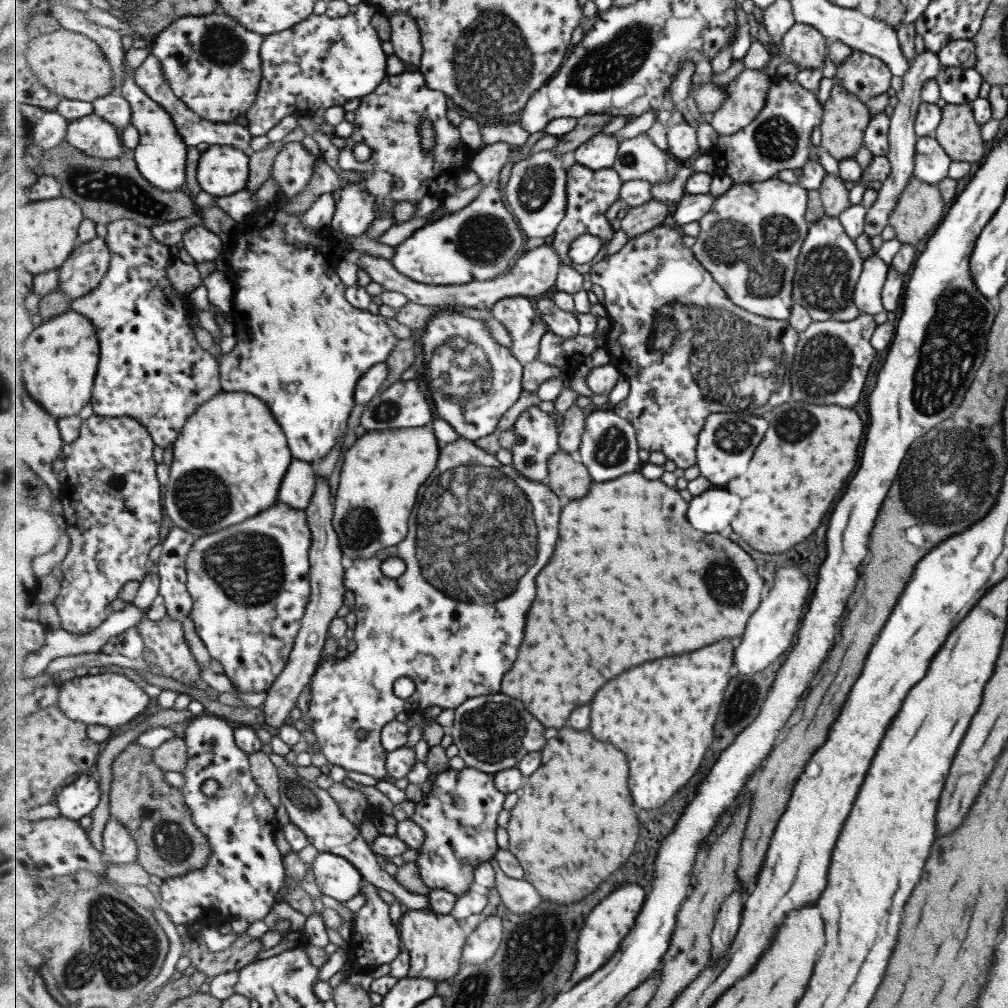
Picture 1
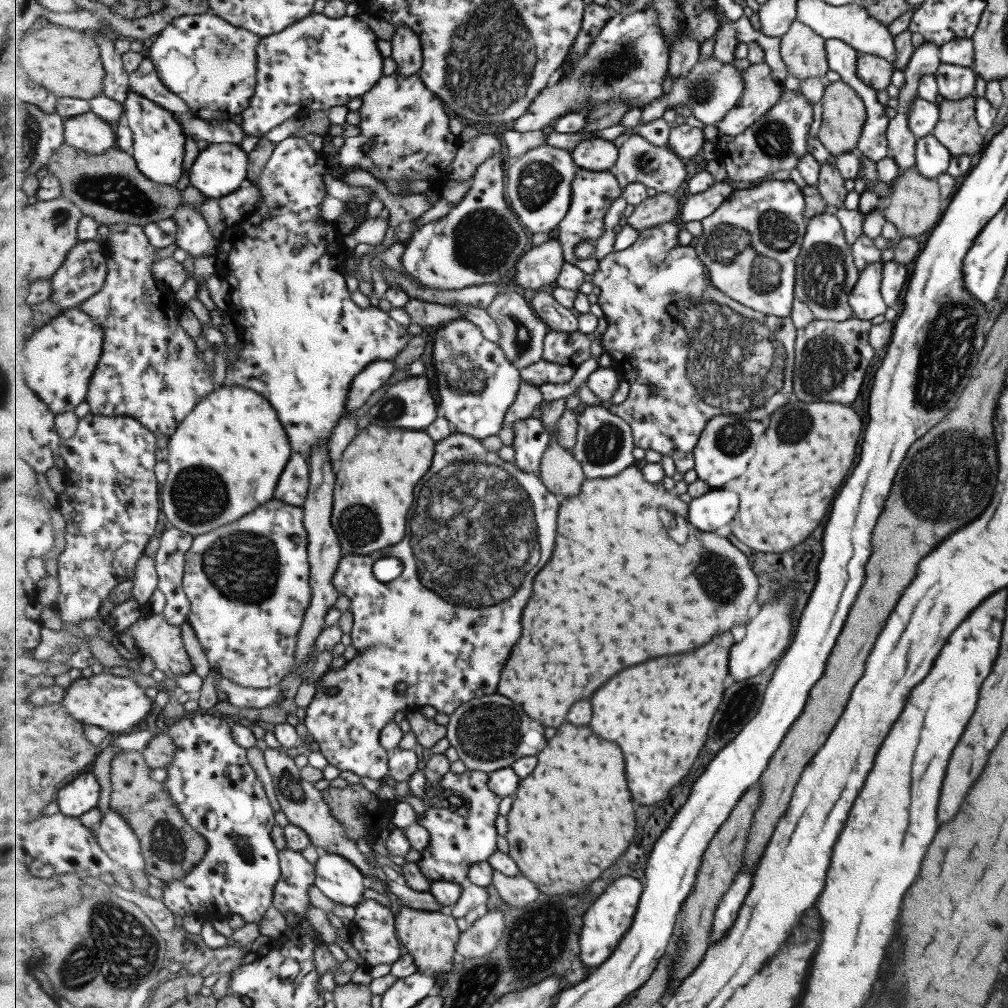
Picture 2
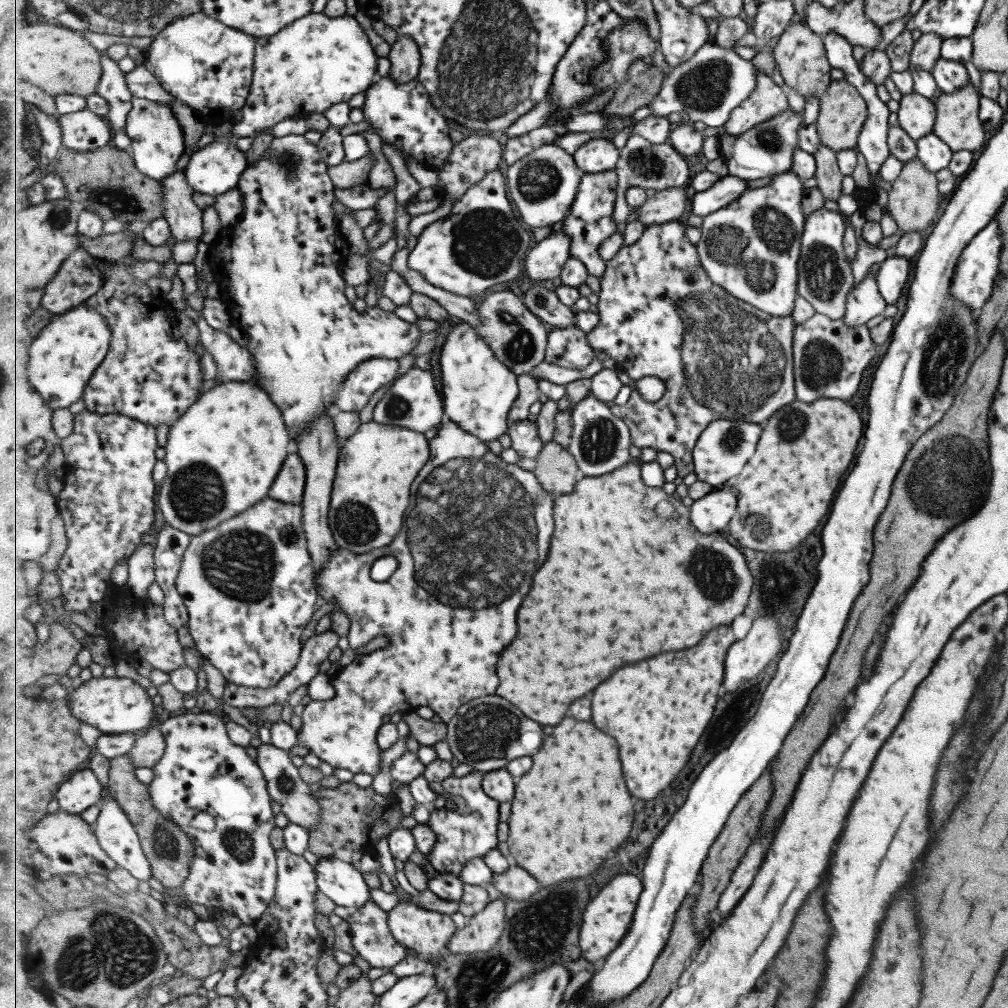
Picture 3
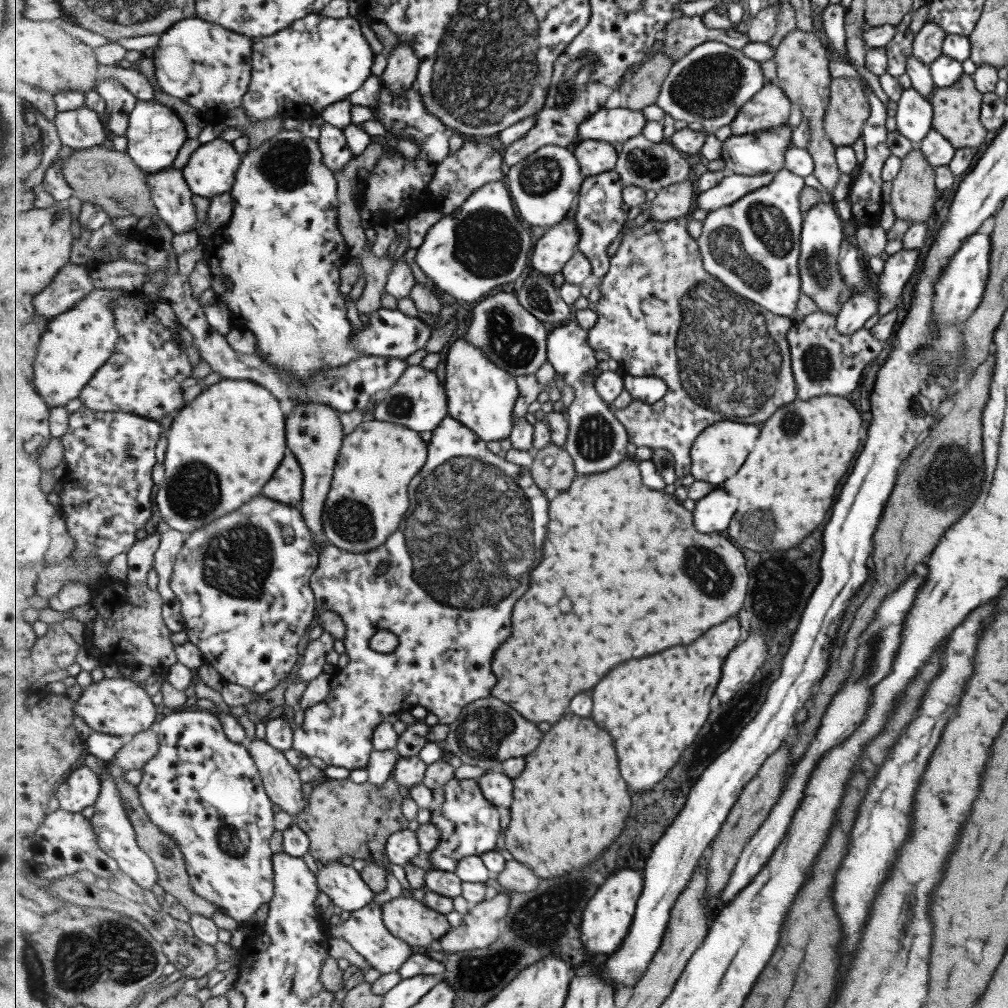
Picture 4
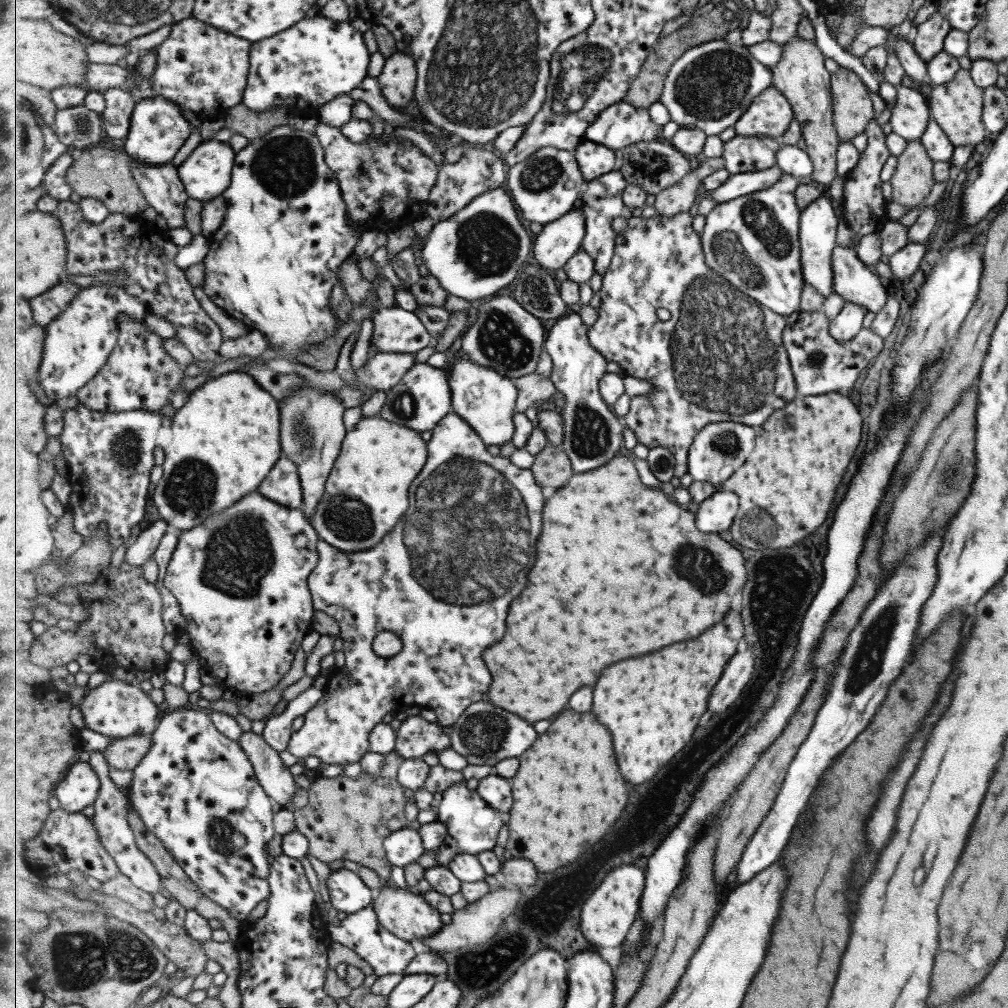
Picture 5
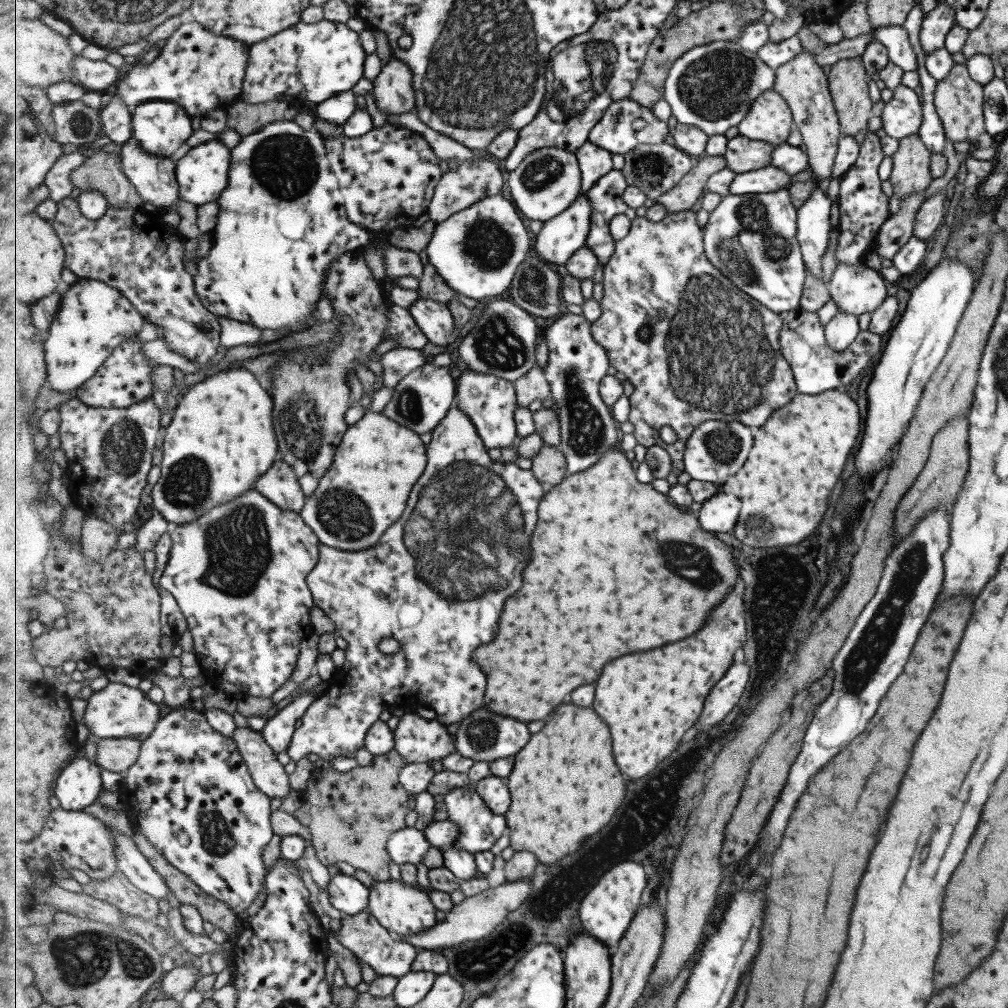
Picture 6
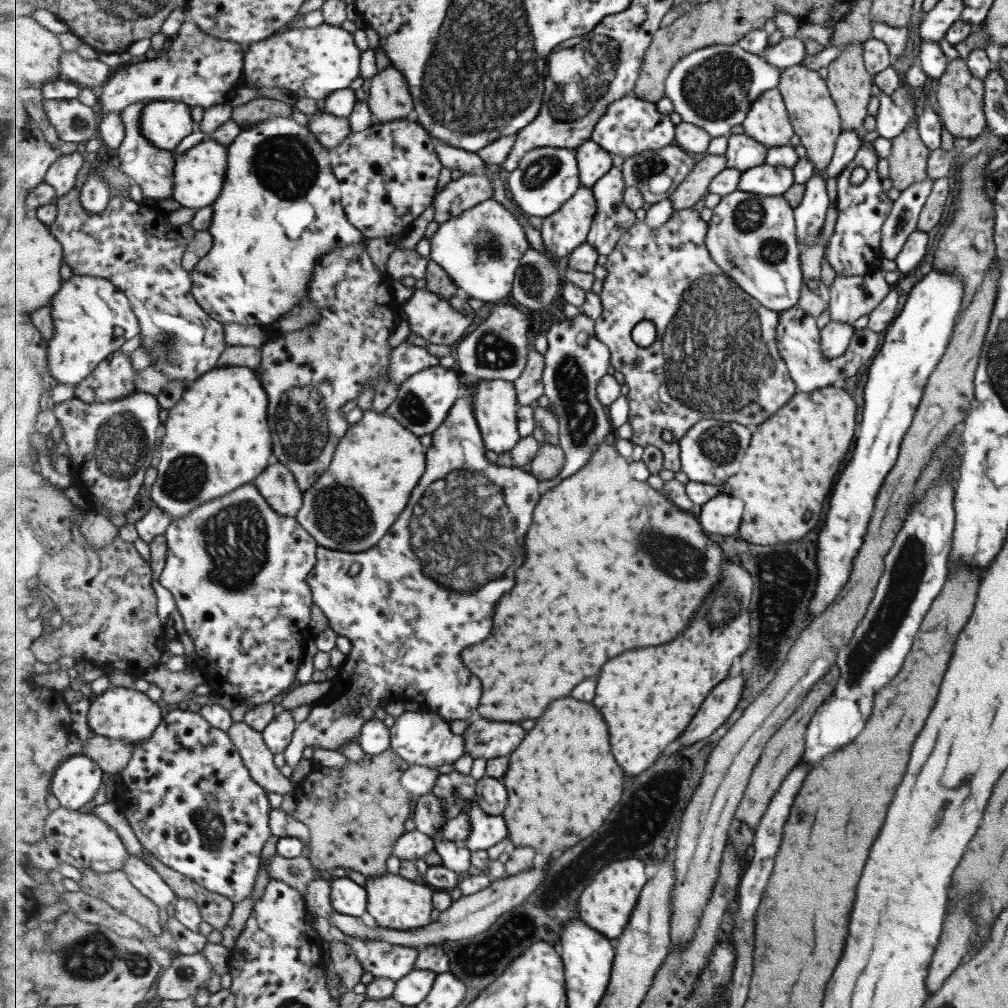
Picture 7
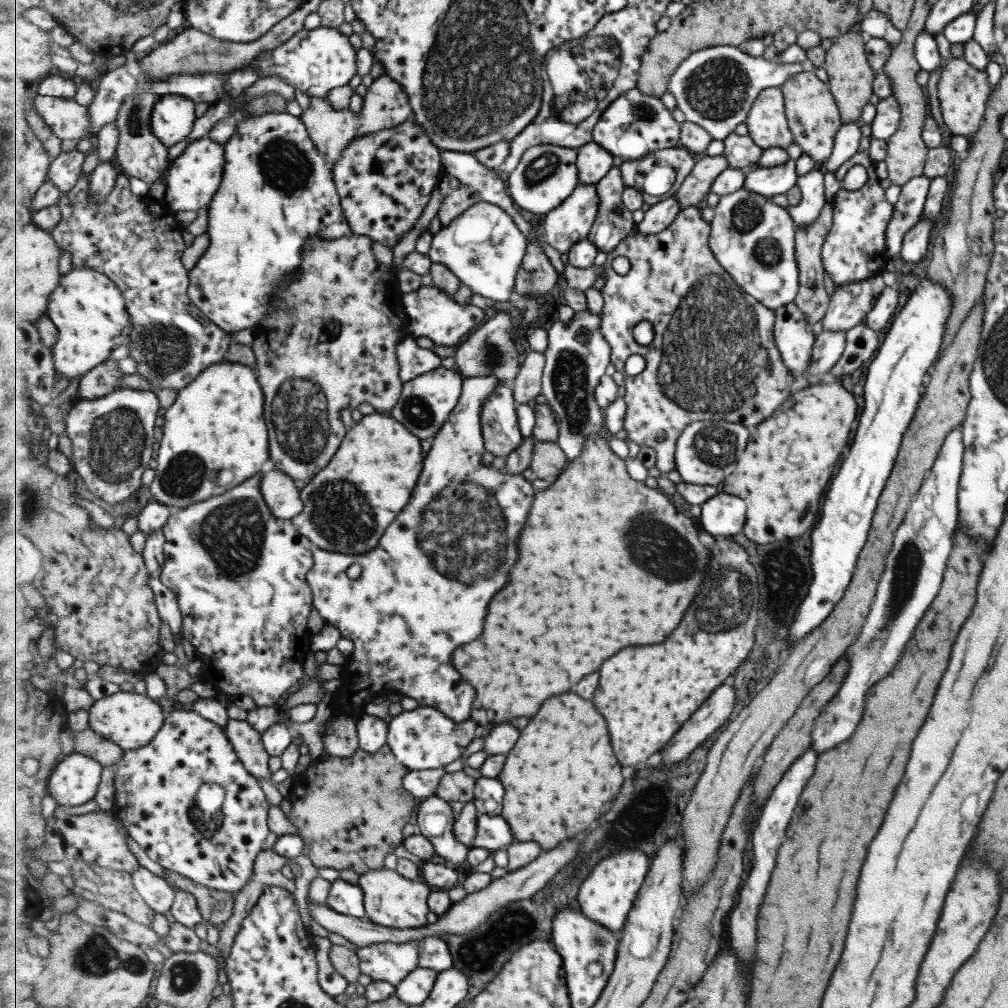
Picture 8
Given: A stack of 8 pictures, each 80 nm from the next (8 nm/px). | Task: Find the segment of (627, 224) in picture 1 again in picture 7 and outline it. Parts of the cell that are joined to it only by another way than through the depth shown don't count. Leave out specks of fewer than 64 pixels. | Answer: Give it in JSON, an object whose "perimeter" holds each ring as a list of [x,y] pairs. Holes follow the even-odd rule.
{"perimeter":[[[706,155],[696,162],[696,167],[669,198],[674,210],[690,209],[701,202],[710,193],[709,186],[713,179],[727,167],[728,158],[725,155]]]}

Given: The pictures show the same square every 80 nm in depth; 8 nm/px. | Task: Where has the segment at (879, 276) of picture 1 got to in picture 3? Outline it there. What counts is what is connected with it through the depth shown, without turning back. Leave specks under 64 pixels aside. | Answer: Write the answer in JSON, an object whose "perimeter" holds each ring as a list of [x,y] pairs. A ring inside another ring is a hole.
{"perimeter":[[[870,269],[865,278],[847,293],[841,319],[845,326],[865,325],[873,316],[884,312],[886,302],[878,293],[875,277],[875,270]]]}

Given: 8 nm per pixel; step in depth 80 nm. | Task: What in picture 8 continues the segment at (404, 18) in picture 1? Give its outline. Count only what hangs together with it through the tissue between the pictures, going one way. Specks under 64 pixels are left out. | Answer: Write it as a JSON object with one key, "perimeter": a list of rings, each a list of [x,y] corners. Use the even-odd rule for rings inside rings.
{"perimeter":[[[388,74],[375,79],[364,96],[365,108],[361,114],[351,110],[337,110],[329,104],[327,98],[309,96],[310,106],[302,112],[302,120],[309,134],[316,143],[318,153],[325,159],[327,166],[334,170],[337,164],[343,161],[343,152],[349,146],[354,145],[359,138],[380,132],[389,128],[397,127],[413,119],[409,95],[397,81],[391,79]]]}

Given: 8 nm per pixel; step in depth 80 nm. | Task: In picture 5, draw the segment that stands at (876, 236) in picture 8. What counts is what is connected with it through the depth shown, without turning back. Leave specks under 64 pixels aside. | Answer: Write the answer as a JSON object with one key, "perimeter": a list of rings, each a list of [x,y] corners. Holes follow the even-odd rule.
{"perimeter":[[[877,115],[865,127],[866,146],[858,154],[856,165],[845,175],[845,183],[842,191],[842,218],[845,220],[849,230],[853,232],[848,248],[855,249],[858,240],[870,232],[879,231],[883,226],[886,217],[886,202],[881,195],[881,180],[879,179],[880,170],[885,159],[890,155],[884,143],[881,127],[876,124]]]}

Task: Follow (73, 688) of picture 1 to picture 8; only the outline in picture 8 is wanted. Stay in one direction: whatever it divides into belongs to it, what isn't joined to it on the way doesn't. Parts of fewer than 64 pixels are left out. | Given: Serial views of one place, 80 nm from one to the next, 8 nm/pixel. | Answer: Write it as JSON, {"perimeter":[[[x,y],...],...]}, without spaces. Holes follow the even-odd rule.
{"perimeter":[[[117,691],[101,697],[90,710],[90,726],[105,738],[118,744],[123,750],[146,747],[163,728],[166,718],[161,704],[146,693]]]}

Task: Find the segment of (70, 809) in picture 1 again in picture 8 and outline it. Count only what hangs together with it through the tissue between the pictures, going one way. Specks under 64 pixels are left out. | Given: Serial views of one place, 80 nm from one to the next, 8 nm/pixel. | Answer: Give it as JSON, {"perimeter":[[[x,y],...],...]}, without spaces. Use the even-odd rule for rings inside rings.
{"perimeter":[[[77,752],[67,755],[59,766],[56,766],[48,782],[49,801],[56,801],[63,806],[81,806],[95,798],[101,784],[103,764],[97,759]]]}

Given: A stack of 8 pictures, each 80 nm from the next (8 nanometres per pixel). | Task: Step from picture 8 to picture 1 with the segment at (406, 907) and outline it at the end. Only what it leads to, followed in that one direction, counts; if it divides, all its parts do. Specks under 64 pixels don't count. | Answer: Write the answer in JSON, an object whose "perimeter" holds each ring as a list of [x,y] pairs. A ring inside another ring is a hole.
{"perimeter":[[[406,909],[399,920],[399,929],[403,948],[409,951],[411,959],[410,973],[407,977],[430,978],[441,982],[455,977],[459,972],[469,931],[452,913],[439,914],[429,910]]]}

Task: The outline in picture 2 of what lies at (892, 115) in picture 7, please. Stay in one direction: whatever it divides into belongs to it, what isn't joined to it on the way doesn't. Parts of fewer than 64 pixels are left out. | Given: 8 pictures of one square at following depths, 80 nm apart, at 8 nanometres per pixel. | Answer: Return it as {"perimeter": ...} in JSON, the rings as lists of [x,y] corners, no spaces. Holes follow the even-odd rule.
{"perimeter":[[[917,96],[907,110],[907,128],[916,139],[931,135],[938,118],[939,108],[936,102],[932,103]]]}

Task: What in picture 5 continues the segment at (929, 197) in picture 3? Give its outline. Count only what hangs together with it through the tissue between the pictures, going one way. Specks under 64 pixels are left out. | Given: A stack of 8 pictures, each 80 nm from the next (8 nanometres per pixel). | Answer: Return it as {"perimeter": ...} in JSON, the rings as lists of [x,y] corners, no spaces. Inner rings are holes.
{"perimeter":[[[919,139],[906,141],[905,148],[896,156],[896,167],[889,183],[891,183],[892,200],[908,207],[908,211],[927,196],[929,188],[934,184],[932,160],[927,156]]]}

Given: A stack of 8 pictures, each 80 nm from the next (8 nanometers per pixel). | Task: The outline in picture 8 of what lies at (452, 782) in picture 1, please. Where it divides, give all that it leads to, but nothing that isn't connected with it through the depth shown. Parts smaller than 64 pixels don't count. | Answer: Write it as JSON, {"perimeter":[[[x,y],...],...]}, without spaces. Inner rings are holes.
{"perimeter":[[[479,814],[478,833],[471,848],[485,847],[490,851],[497,851],[516,841],[516,834],[503,815]]]}

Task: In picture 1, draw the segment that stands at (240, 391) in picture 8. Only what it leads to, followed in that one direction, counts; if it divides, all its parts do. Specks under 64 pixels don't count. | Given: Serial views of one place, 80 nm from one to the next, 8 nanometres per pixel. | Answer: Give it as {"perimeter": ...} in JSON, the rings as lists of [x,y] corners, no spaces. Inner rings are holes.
{"perimeter":[[[221,391],[213,400],[207,401],[186,422],[183,433],[172,445],[172,454],[165,510],[175,526],[191,532],[197,538],[256,517],[276,505],[280,500],[281,482],[295,460],[292,447],[281,424],[275,420],[272,407],[248,392]]]}

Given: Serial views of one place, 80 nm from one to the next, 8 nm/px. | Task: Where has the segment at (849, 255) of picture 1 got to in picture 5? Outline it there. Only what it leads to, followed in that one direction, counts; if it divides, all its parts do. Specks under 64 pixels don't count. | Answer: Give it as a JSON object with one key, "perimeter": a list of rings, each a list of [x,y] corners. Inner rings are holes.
{"perimeter":[[[820,194],[815,200],[809,201],[800,214],[800,265],[803,267],[805,282],[812,286],[824,299],[833,292],[833,270],[831,256],[835,252],[835,228],[838,215],[831,199]]]}

